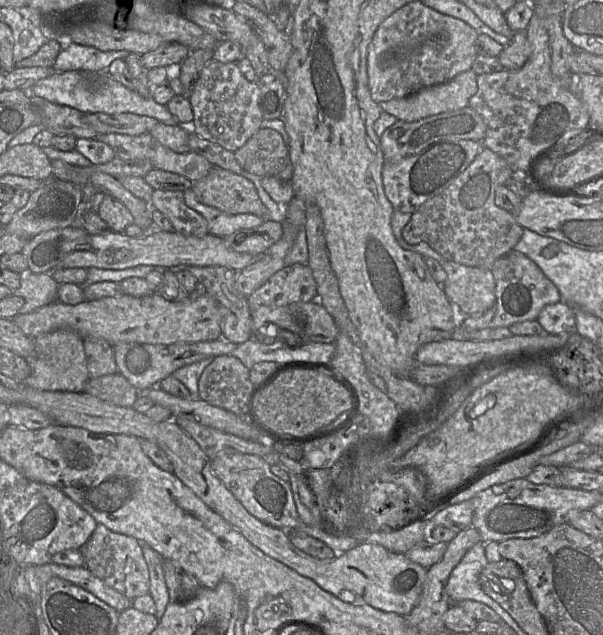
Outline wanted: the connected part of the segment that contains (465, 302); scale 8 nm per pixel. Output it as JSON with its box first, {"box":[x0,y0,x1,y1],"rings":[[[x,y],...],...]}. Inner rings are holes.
{"box":[441,259,495,317],"rings":[[[449,259],[441,264],[447,274],[443,289],[464,314],[479,317],[495,304],[495,278],[491,269]]]}

